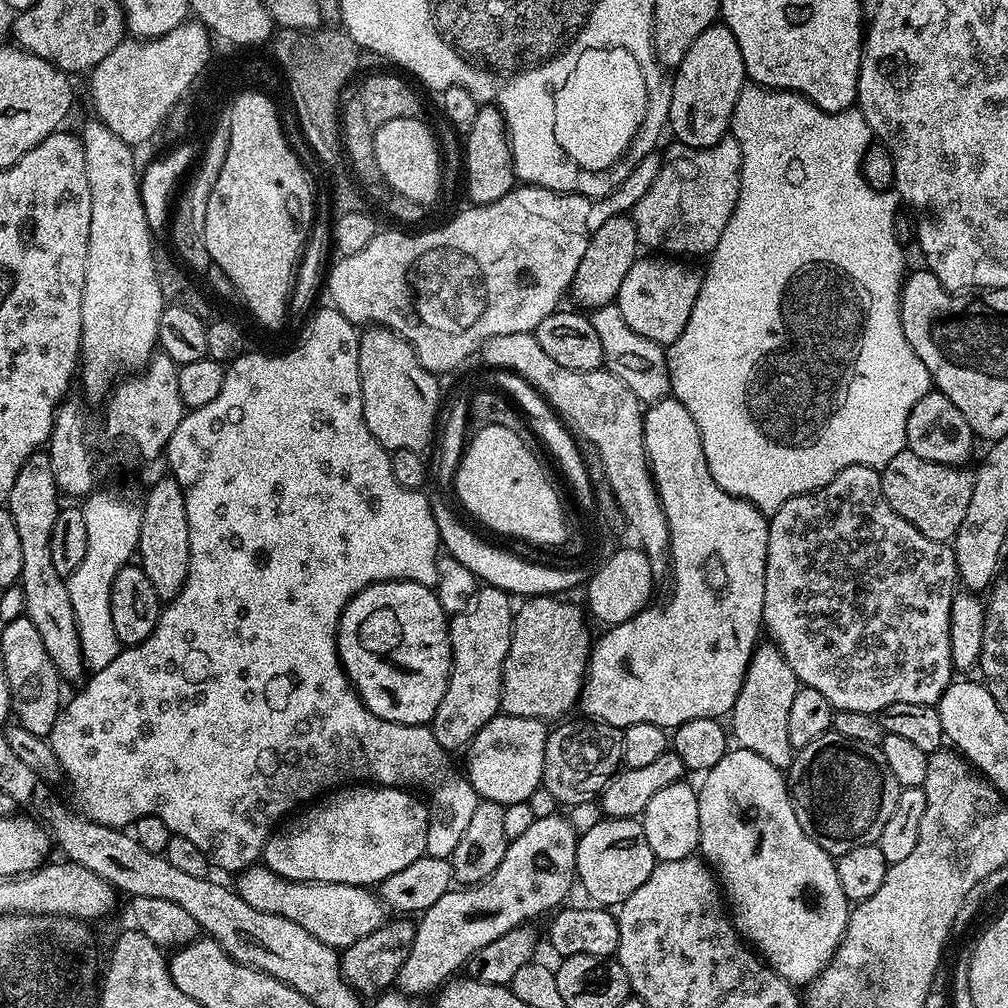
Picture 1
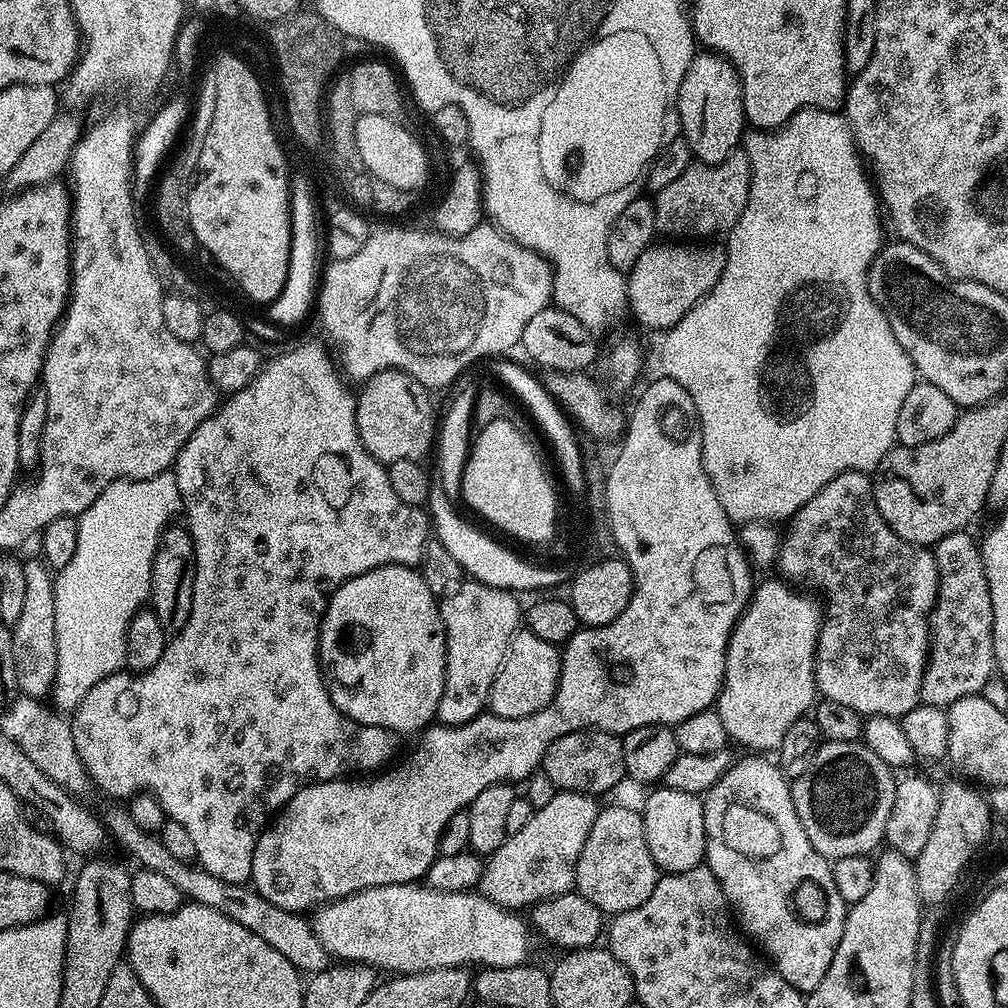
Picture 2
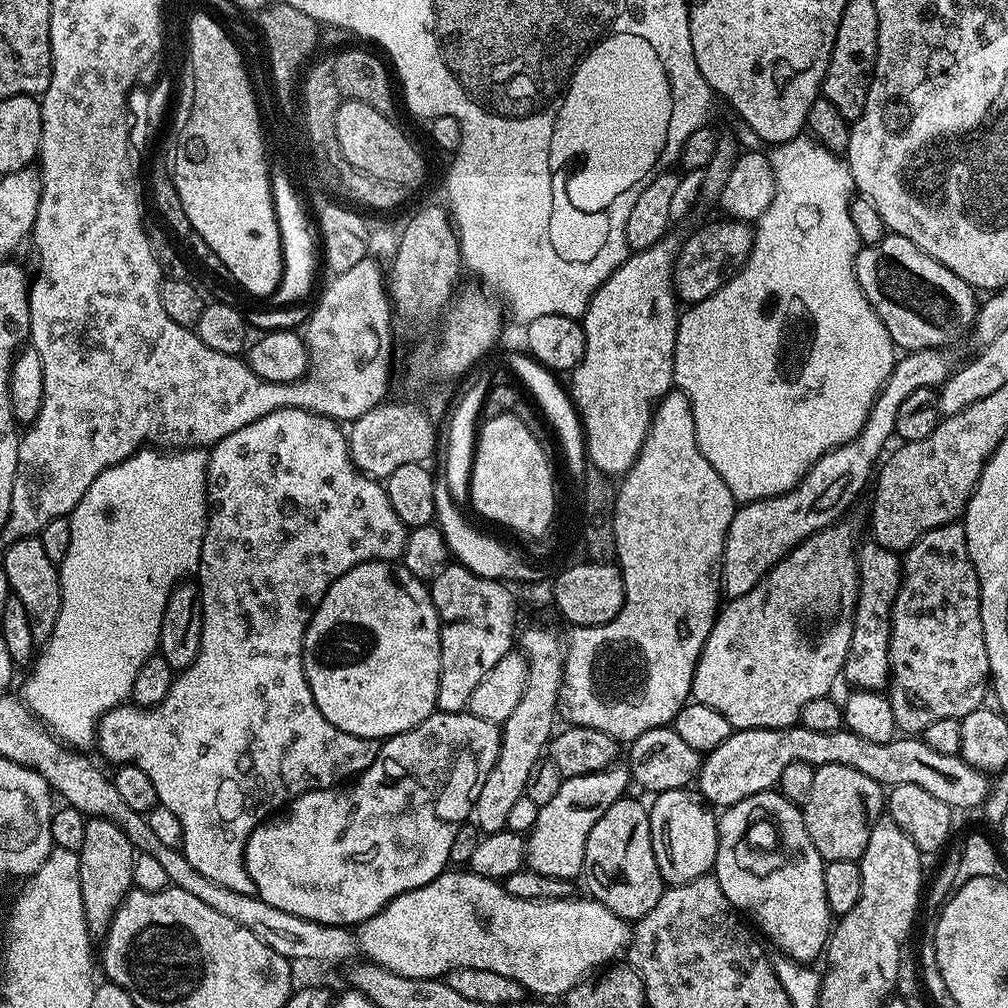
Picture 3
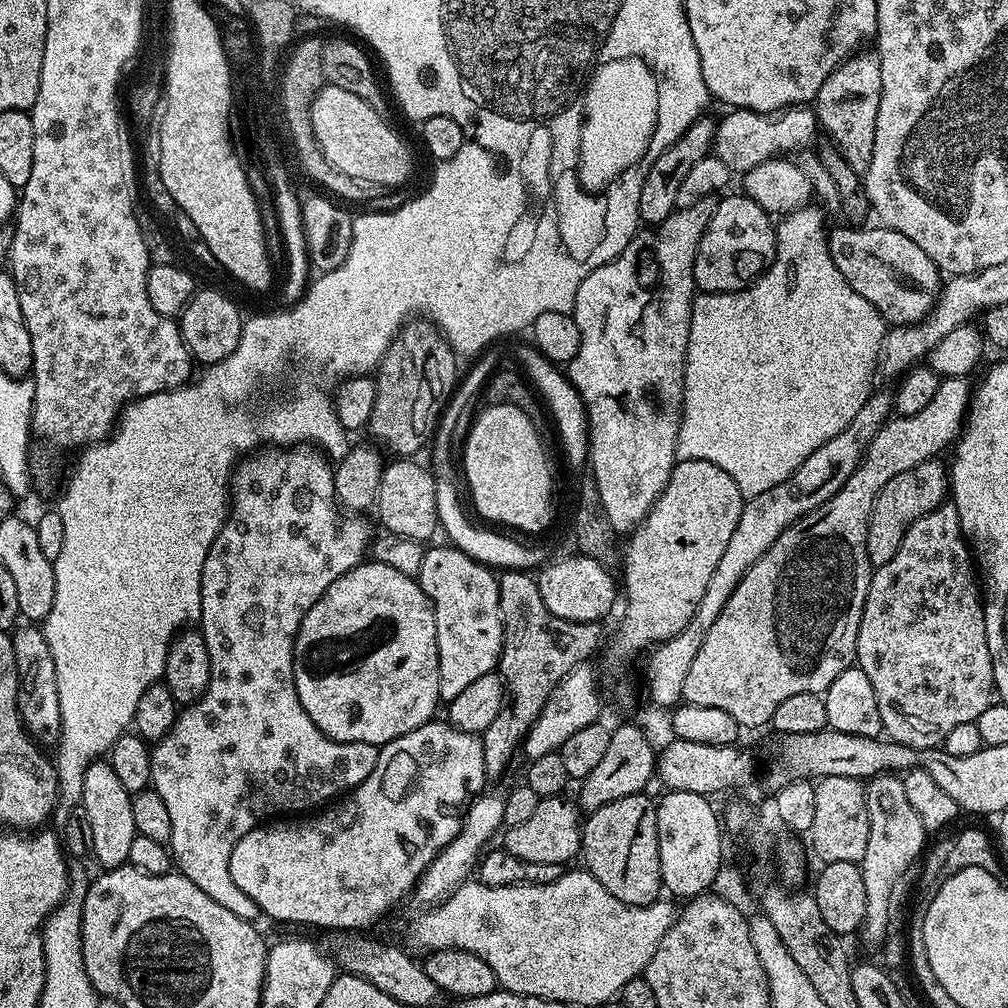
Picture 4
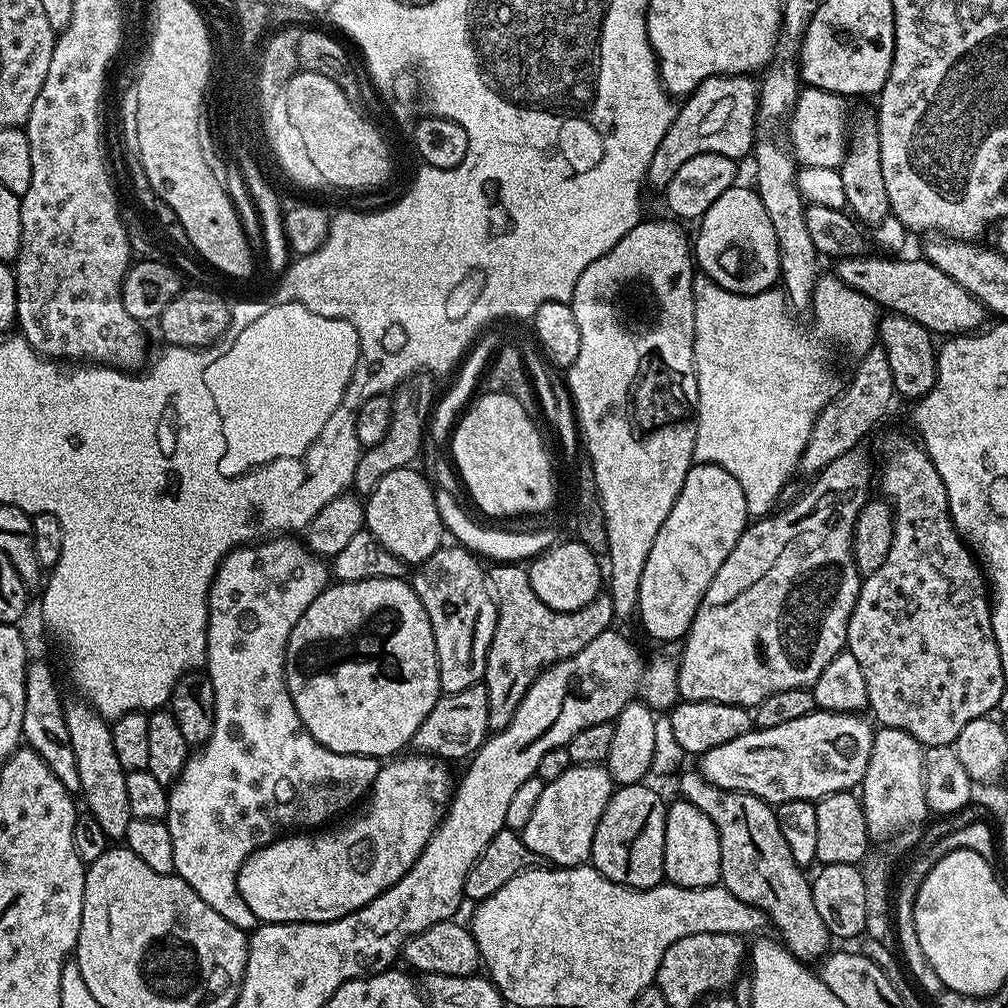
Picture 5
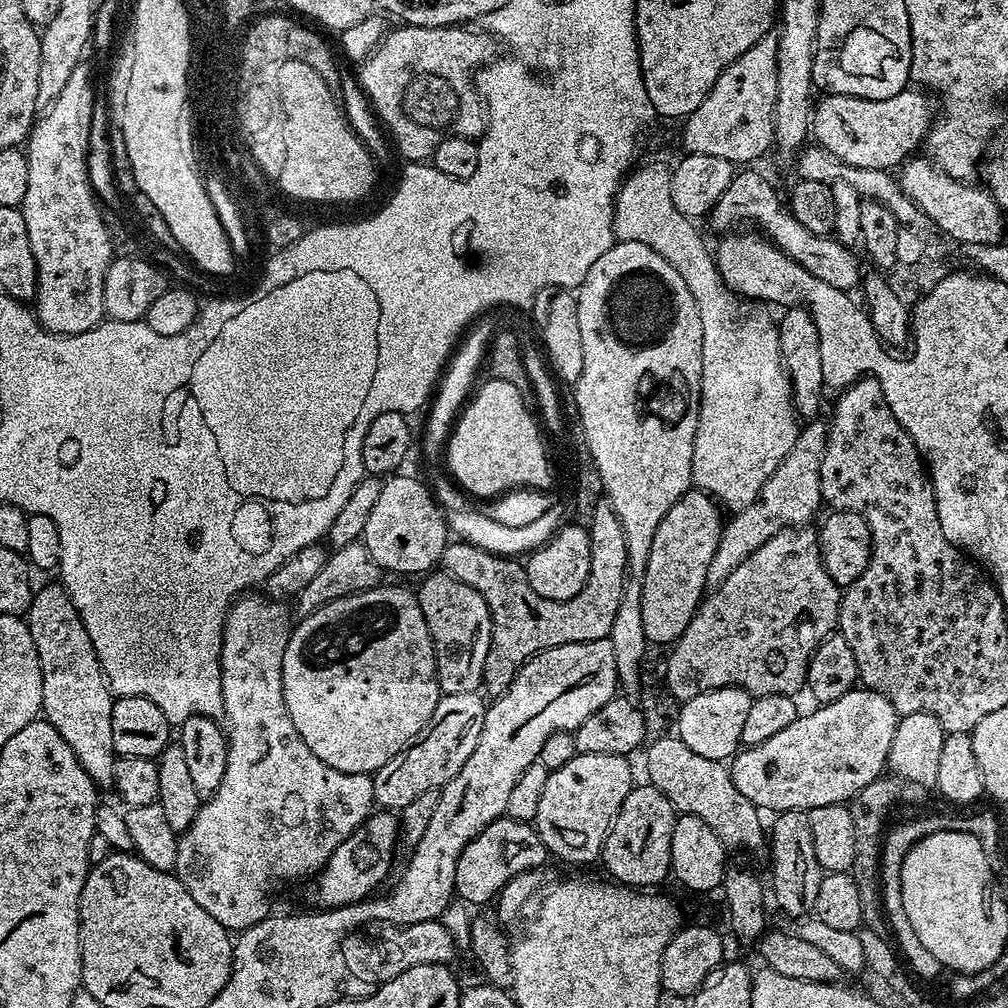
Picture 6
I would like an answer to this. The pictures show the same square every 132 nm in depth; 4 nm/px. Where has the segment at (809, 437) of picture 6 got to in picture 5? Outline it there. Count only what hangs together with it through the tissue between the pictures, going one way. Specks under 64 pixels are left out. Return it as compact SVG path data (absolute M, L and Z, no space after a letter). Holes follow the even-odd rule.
M873 346L866 354L855 361L856 369L852 372L852 381L845 386L844 392L837 391L832 401L821 410L814 430L810 430L810 438L806 442L806 450L800 459L799 471L819 474L834 458L842 458L842 454L853 451L863 436L868 436L876 428L876 423L888 412L894 401L890 366L886 362L886 350Z

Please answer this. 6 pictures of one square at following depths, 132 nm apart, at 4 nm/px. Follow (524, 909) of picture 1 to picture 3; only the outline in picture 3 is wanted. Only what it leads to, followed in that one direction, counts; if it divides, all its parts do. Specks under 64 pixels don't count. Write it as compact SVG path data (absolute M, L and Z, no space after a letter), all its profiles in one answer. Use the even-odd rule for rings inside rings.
M617 762L612 764L606 770L598 770L594 774L582 774L578 778L566 778L562 782L562 786L558 786L558 794L554 794L554 799L551 802L546 802L540 805L540 813L538 814L538 822L534 822L531 832L526 836L526 864L538 874L546 874L550 878L558 878L559 880L575 881L577 877L584 871L584 859L586 858L586 838L590 838L590 830L594 830L594 822L598 822L598 818L602 818L602 814L606 814L606 810L610 810L610 806L614 806L614 802L625 799L629 784L630 788L630 773L623 763Z

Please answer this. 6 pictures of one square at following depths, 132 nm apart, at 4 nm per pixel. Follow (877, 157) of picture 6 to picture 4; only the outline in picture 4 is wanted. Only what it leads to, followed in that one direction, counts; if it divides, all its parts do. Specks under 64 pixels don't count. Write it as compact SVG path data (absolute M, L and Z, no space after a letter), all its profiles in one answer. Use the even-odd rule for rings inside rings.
M793 106L790 108L782 108L778 112L755 112L754 110L746 110L745 108L733 108L731 110L725 111L724 118L720 118L716 125L716 136L712 140L712 152L716 157L722 160L729 167L732 174L743 174L751 170L754 166L758 166L762 162L767 160L775 160L777 158L783 157L785 154L795 154L801 149L811 149L816 140L816 132L818 133L818 121L816 119L816 113L811 107L808 106Z

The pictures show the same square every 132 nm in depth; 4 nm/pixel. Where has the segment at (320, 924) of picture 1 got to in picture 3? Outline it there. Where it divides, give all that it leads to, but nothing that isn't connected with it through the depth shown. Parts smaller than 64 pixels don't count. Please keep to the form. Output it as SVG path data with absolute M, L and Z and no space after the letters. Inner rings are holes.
M445 870L426 886L398 894L381 912L358 928L358 948L373 964L382 966L402 978L447 977L455 968L494 970L505 978L514 978L536 998L567 996L581 980L611 965L630 943L629 921L618 918L596 900L527 900L514 898L503 883L487 880L471 870Z

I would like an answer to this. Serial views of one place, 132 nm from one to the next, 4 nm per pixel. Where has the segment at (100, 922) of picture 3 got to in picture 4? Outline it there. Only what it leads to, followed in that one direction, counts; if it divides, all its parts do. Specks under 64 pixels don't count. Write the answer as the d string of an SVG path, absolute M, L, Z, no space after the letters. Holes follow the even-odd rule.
M101 758L83 769L80 780L79 807L84 810L86 819L90 822L93 835L91 855L101 865L101 869L122 868L128 864L130 845L134 843L136 827L134 813L130 811L132 797L115 776L114 770L108 765L107 759Z

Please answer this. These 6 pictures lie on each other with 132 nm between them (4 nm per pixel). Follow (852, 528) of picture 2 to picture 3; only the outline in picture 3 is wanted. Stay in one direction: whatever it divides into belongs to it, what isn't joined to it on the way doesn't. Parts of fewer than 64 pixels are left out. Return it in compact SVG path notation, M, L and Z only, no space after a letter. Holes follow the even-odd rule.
M875 542L861 543L858 548L860 594L856 597L856 621L843 679L861 692L884 692L889 687L892 666L892 607L902 581L902 560L897 553Z

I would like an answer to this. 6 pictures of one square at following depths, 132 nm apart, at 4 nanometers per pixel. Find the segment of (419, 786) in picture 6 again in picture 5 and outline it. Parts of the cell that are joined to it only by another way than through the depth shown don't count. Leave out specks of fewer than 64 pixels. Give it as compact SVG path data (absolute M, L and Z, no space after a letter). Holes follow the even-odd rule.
M483 683L466 686L466 690L441 695L440 701L426 714L422 726L412 736L411 747L425 756L435 756L445 762L463 761L484 745L488 730L488 703Z

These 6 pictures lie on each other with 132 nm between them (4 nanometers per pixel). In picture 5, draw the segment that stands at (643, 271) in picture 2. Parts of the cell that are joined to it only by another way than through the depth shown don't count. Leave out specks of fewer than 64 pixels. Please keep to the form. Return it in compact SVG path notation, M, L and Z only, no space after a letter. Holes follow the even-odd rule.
M733 186L726 190L724 194L719 195L715 199L714 203L706 210L704 216L701 216L698 220L700 229L697 230L696 236L694 232L694 260L700 268L717 284L717 289L723 290L724 292L736 292L740 296L753 296L759 292L767 292L777 287L778 281L780 280L780 255L778 254L778 238L774 238L774 226L770 226L770 217L766 215L766 206L762 206L762 198L756 192L755 187L748 186L748 188L740 188L741 186Z

